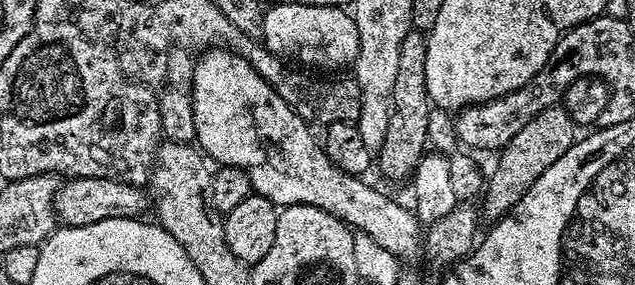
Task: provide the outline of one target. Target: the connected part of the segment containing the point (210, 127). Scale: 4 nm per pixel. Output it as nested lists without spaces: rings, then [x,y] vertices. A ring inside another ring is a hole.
[[[211,48],[199,58],[191,74],[189,101],[193,108],[195,142],[212,163],[236,166],[247,174],[254,193],[265,196],[277,208],[285,206],[316,206],[337,216],[358,233],[373,236],[385,252],[393,252],[400,260],[421,254],[421,239],[425,230],[414,209],[398,206],[387,194],[363,183],[362,177],[337,168],[329,160],[326,149],[315,143],[312,127],[278,95],[239,52],[228,48]]]

